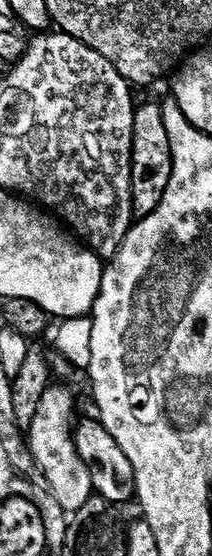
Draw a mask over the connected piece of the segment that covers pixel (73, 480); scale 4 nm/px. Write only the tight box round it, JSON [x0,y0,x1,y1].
[27,387,95,514]

